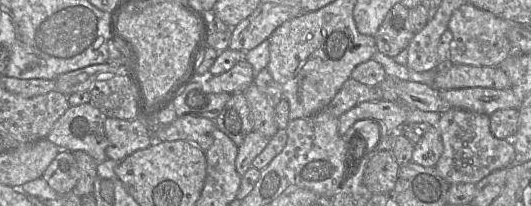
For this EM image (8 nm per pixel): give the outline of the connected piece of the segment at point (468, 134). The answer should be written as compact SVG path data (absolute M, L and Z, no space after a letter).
M449 109L440 115L437 128L443 143L443 152L434 167L449 185L476 184L493 171L515 164L512 141L499 139L491 133L489 115L464 109Z

